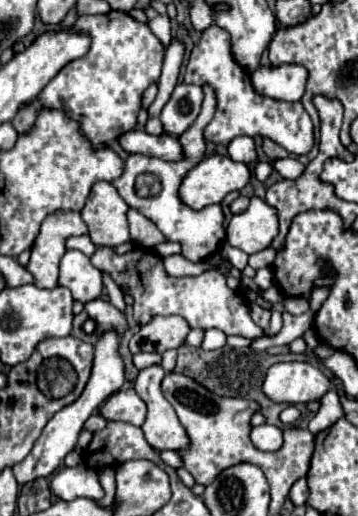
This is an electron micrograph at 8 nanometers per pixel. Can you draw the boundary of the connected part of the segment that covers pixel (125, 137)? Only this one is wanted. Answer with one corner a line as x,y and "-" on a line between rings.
132,129
130,133
122,133
122,137
118,137
118,143
130,155
140,153
148,157
166,159
166,161
182,159
182,147
178,137
172,137
168,133
150,135
142,129

